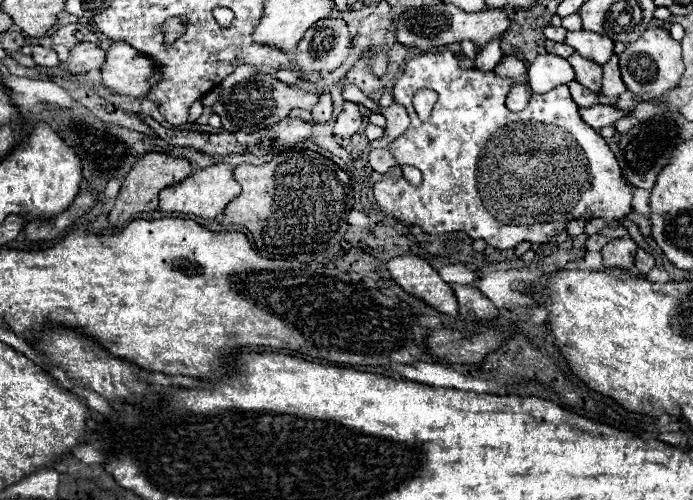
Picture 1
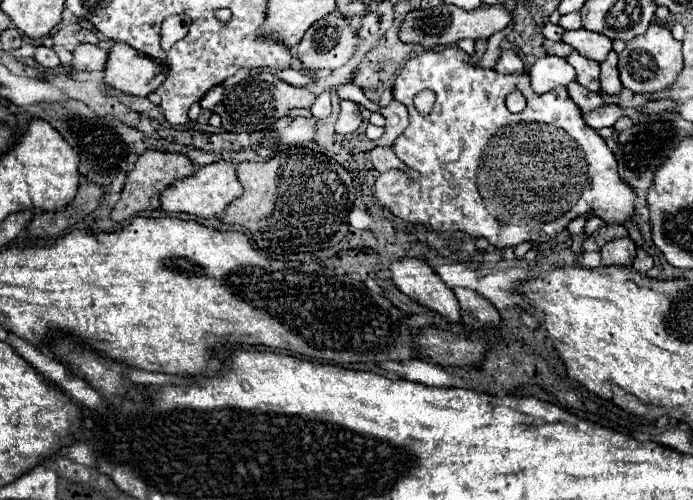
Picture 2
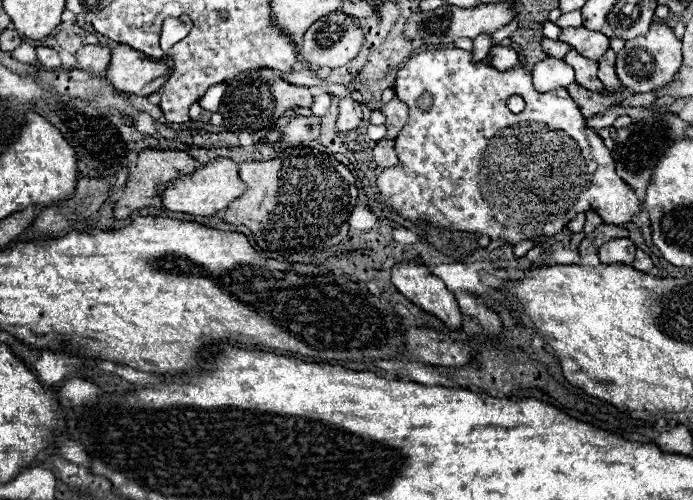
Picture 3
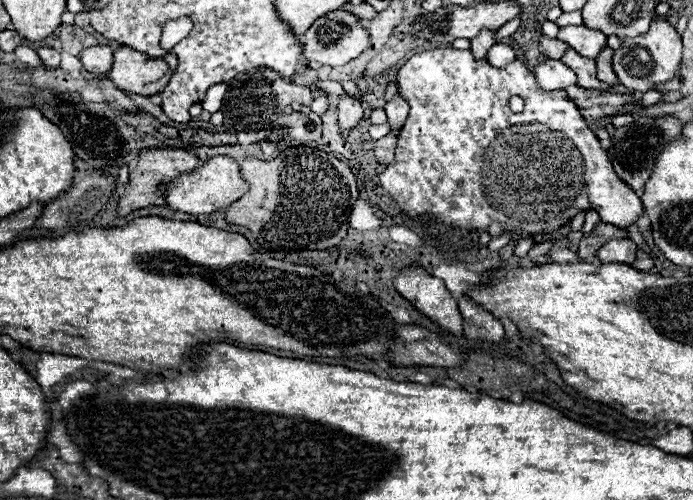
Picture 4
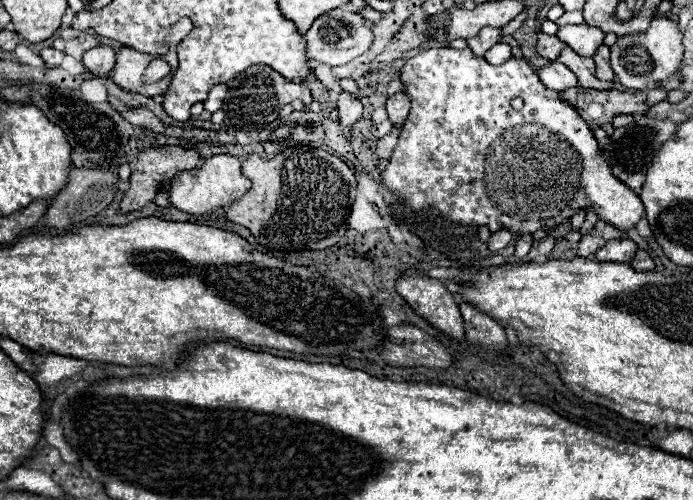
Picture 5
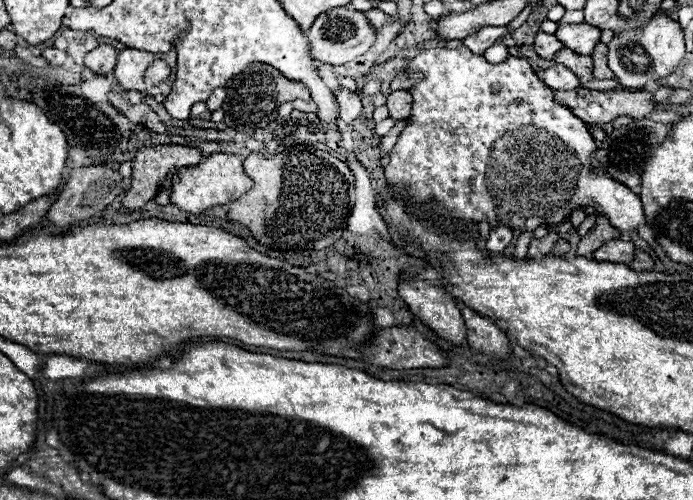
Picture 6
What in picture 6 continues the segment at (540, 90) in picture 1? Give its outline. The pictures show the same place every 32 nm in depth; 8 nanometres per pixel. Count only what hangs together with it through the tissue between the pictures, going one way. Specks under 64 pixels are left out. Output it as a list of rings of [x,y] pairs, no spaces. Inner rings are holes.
[[[554,64],[552,68],[544,70],[544,82],[552,90],[576,90],[576,88],[580,88],[578,76],[562,64]]]

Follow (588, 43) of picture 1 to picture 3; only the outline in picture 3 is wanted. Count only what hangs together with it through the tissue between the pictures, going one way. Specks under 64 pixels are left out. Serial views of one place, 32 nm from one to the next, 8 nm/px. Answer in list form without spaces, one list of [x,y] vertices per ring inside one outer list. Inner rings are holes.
[[[564,28],[560,32],[560,40],[570,44],[574,50],[578,50],[582,56],[590,60],[598,60],[608,48],[610,40],[602,32],[594,32],[588,28]]]

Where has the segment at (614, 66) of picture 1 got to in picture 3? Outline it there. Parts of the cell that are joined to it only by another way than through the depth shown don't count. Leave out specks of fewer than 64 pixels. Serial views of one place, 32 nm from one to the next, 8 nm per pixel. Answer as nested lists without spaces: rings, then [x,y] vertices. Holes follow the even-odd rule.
[[[606,50],[604,56],[598,60],[598,78],[602,80],[602,84],[606,86],[608,92],[618,92],[620,88],[620,82],[618,82],[618,76],[616,76],[616,70],[614,70],[614,50]]]

